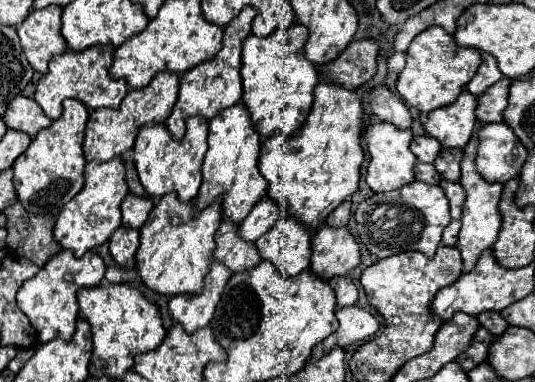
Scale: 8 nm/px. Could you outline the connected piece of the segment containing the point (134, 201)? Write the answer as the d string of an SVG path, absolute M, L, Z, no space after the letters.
M127 195L121 203L121 215L123 215L123 227L135 227L141 229L147 221L149 213L153 209L151 199L139 197L139 195Z

